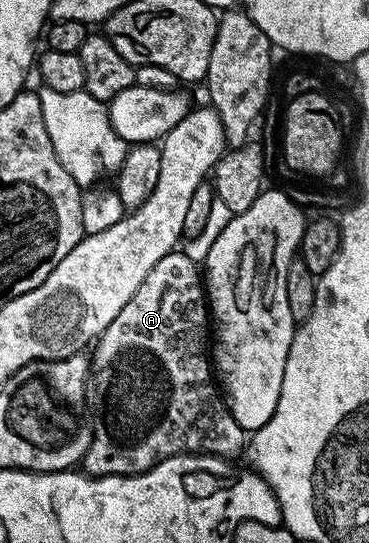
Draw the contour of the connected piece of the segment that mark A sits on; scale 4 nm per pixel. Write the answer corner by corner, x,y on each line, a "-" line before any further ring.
174,249
170,255
163,257
163,261
159,261
159,265
155,265
155,269
151,269
151,273
147,273
143,285
139,285
139,289
135,289
135,297
131,297
131,301
127,301
127,305
123,305
123,309
119,309
119,317
115,317
115,321
111,321
111,325
107,325
101,338
96,340
91,351
89,380
85,386
85,405
90,412
97,411
97,416
94,419
92,416
91,419
93,440
89,442
89,448
83,460
83,470
86,475
96,475
97,477
138,475
144,471
150,471
155,465
176,455
220,455
223,459
232,460
233,455
246,450
247,433
241,428
239,421
235,421
235,417
231,417
228,407
225,406
222,392
215,382
214,368
211,366
211,316
203,286
203,275
198,264
196,267
192,257
184,255
181,249

